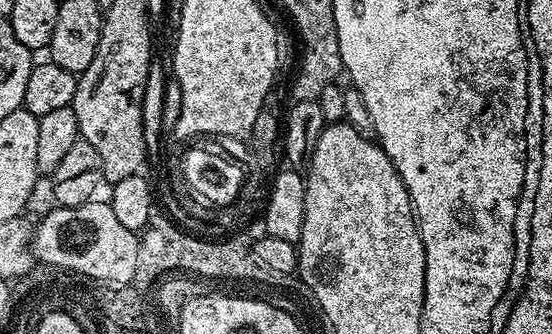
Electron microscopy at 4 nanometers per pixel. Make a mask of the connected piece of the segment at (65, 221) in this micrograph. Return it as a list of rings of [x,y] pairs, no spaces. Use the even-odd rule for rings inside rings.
[[[91,201],[75,207],[51,206],[51,211],[39,221],[32,231],[32,250],[39,264],[47,263],[50,267],[59,267],[59,272],[70,271],[75,276],[86,275],[98,279],[99,283],[112,284],[115,280],[128,279],[135,282],[139,274],[139,236],[124,229],[124,225],[112,213],[109,202]]]

